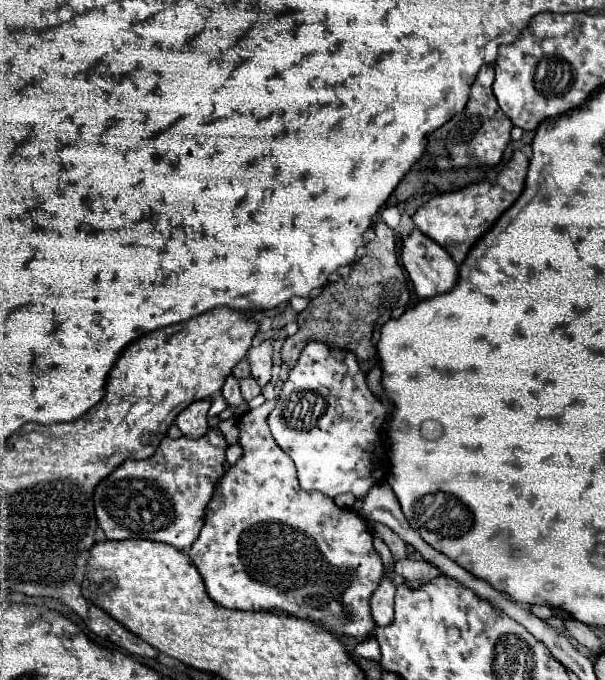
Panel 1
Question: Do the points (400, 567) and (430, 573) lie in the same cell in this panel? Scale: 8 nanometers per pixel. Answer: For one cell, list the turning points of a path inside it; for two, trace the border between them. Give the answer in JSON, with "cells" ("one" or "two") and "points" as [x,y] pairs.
{"cells":"one","points":[[415,573]]}

